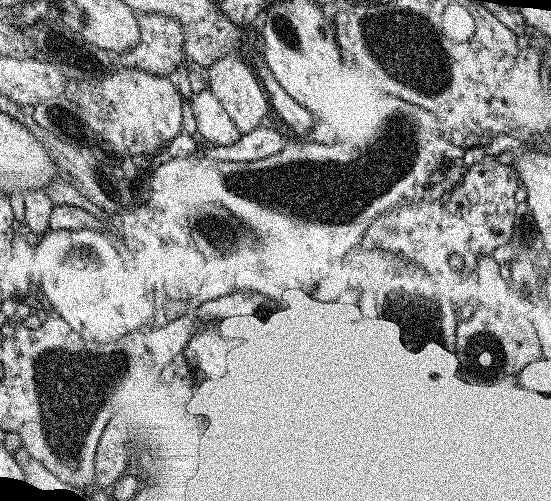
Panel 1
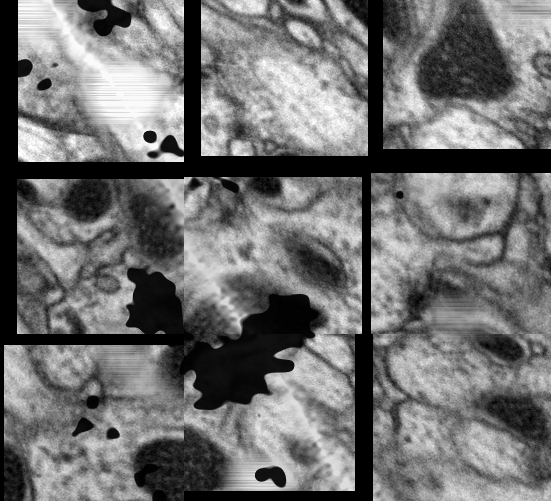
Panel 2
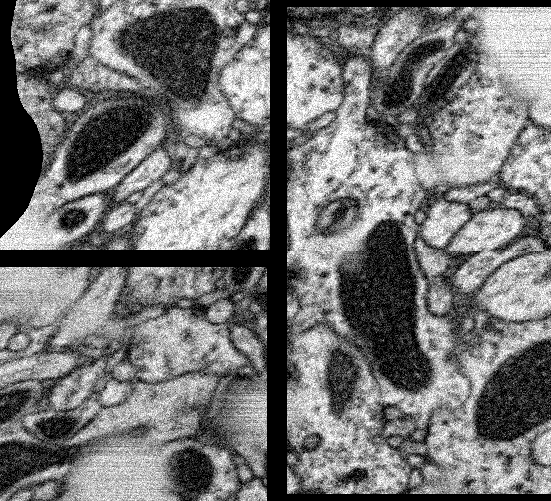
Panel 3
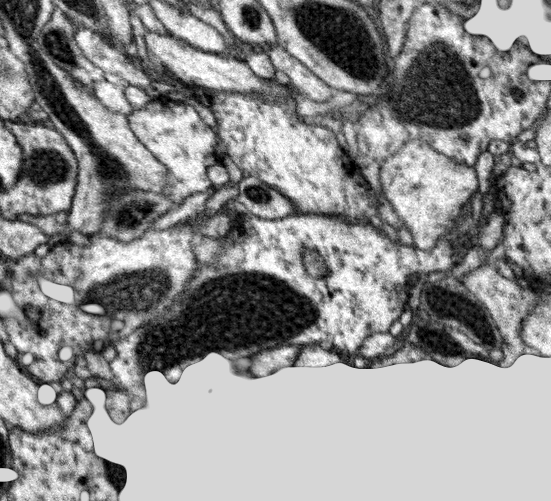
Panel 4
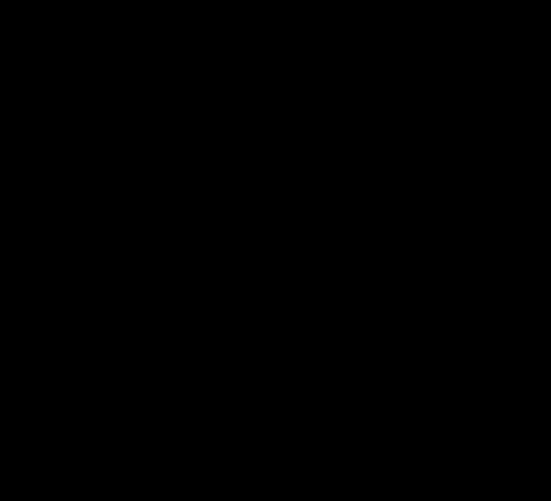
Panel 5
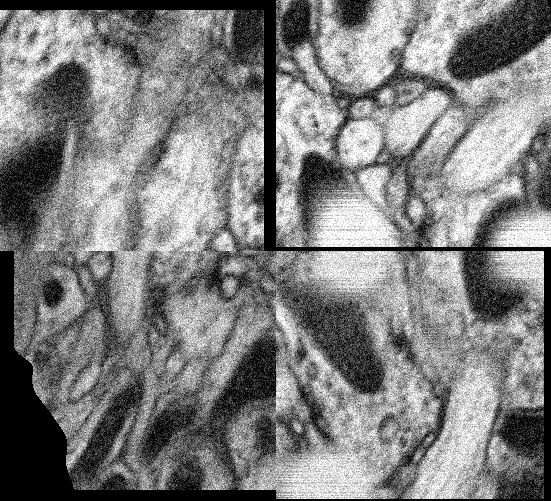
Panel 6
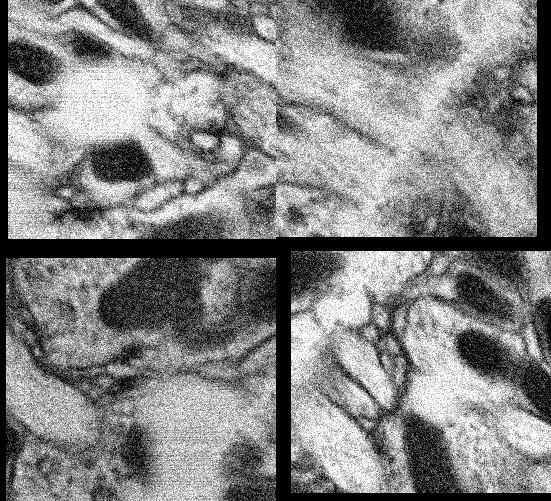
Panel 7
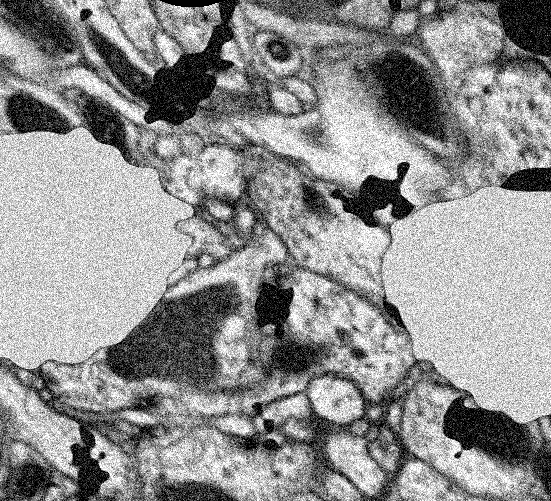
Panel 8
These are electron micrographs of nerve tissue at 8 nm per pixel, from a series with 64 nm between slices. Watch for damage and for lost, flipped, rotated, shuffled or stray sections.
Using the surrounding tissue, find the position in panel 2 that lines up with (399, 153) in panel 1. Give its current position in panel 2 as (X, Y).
(171, 378)

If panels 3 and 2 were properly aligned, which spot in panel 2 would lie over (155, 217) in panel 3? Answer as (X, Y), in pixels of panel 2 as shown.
(310, 69)

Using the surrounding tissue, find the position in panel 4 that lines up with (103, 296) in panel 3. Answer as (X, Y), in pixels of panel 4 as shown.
(199, 67)

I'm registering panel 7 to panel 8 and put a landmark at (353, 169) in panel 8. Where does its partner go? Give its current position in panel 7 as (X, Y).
(326, 93)

